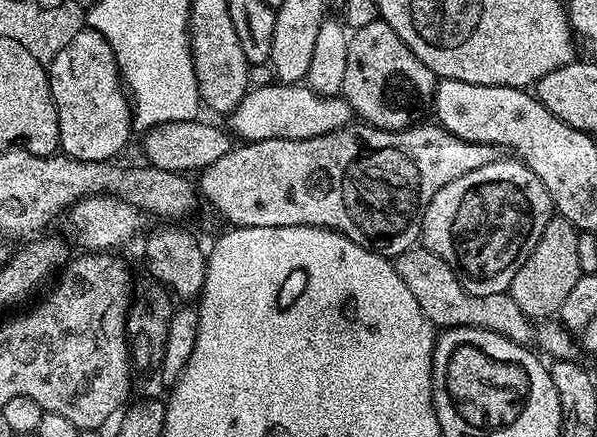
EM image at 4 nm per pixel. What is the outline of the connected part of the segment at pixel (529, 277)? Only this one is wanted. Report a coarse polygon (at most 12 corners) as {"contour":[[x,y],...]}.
{"contour":[[550,218],[507,293],[531,320],[560,315],[581,278],[578,233]]}

